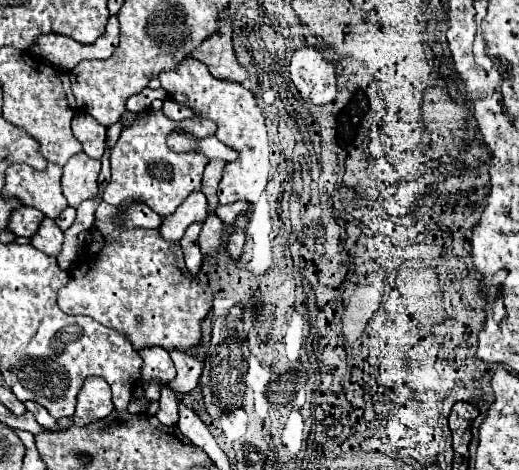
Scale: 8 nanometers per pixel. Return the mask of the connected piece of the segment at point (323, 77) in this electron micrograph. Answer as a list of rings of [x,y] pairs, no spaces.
[[[301,46],[295,50],[289,64],[291,80],[299,88],[301,98],[311,104],[327,104],[335,98],[335,68],[313,46]]]

